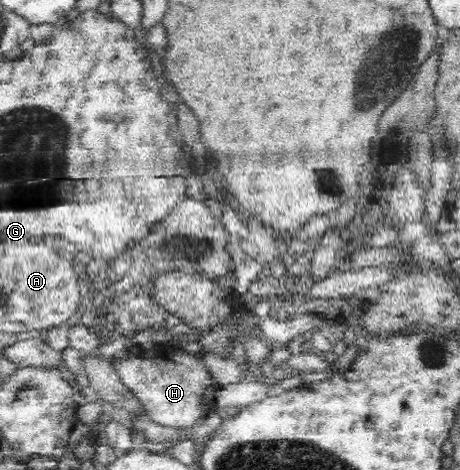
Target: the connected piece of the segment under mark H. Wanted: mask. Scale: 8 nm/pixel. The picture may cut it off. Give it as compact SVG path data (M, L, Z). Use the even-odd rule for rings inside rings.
M165 343L155 345L151 349L132 346L125 356L119 359L118 363L113 363L114 370L127 389L140 400L145 416L153 422L178 429L192 427L215 408L214 398L221 386L212 377L212 371L202 354L184 352Z

